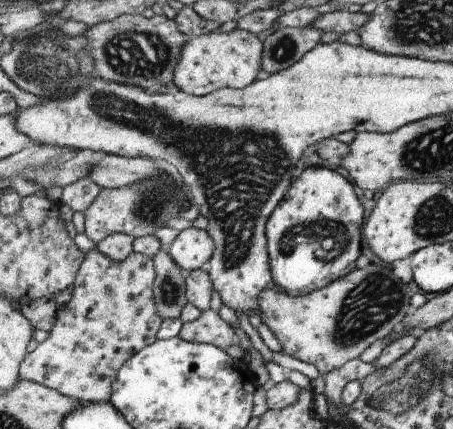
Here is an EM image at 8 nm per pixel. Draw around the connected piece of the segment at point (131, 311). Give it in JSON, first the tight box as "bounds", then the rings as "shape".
{"bounds":[20,248,165,404],"shape":[[[99,248],[87,254],[84,265],[76,280],[74,298],[65,305],[58,314],[57,324],[55,325],[54,331],[50,333],[49,338],[39,345],[33,353],[30,353],[27,359],[25,359],[25,362],[20,366],[22,380],[38,382],[39,384],[48,386],[68,397],[82,402],[87,401],[91,404],[95,404],[98,401],[111,401],[113,389],[115,388],[115,383],[119,380],[121,369],[124,368],[134,356],[137,356],[140,352],[143,352],[146,348],[149,348],[158,341],[157,333],[161,331],[161,325],[163,325],[165,319],[160,315],[159,305],[156,303],[156,280],[156,262],[153,258],[145,256],[144,254],[134,252],[125,262],[109,259]]]}

